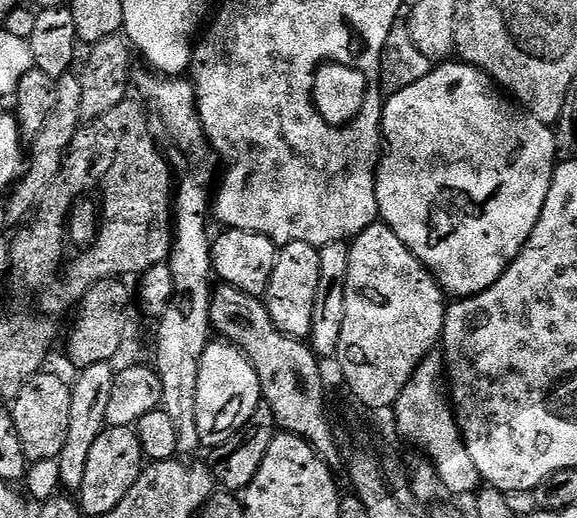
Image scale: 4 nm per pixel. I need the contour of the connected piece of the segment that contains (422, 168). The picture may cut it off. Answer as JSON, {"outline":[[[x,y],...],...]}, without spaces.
{"outline":[[[461,62],[439,63],[437,66],[431,67],[430,73],[424,78],[420,78],[420,82],[412,82],[412,86],[393,93],[382,105],[381,129],[384,151],[377,161],[374,178],[381,223],[387,224],[396,234],[396,238],[400,238],[400,242],[404,242],[404,246],[408,246],[411,254],[434,275],[443,293],[454,298],[465,298],[476,296],[491,288],[506,272],[506,267],[520,255],[522,247],[528,242],[528,238],[544,210],[544,198],[548,198],[548,190],[556,167],[554,156],[559,155],[555,129],[551,125],[540,122],[525,108],[507,99],[498,85],[489,76],[484,75],[480,69]]]}

